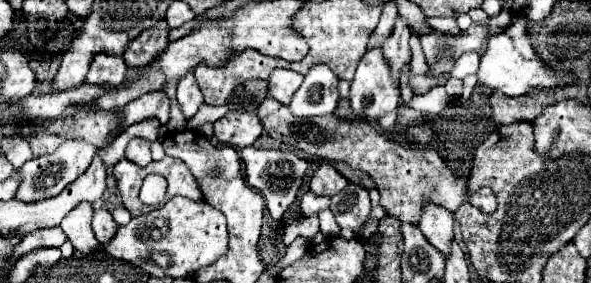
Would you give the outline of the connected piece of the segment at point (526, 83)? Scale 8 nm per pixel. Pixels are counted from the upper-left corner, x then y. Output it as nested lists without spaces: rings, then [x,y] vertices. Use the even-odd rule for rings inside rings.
[[[522,16],[516,22],[512,22],[504,32],[490,36],[488,48],[482,54],[480,70],[476,76],[482,86],[492,88],[492,90],[500,90],[508,96],[520,96],[520,94],[526,94],[534,88],[556,88],[556,86],[570,84],[574,80],[572,74],[556,74],[542,64],[542,60],[538,58],[538,54],[534,52],[530,40],[528,40],[526,20]]]

